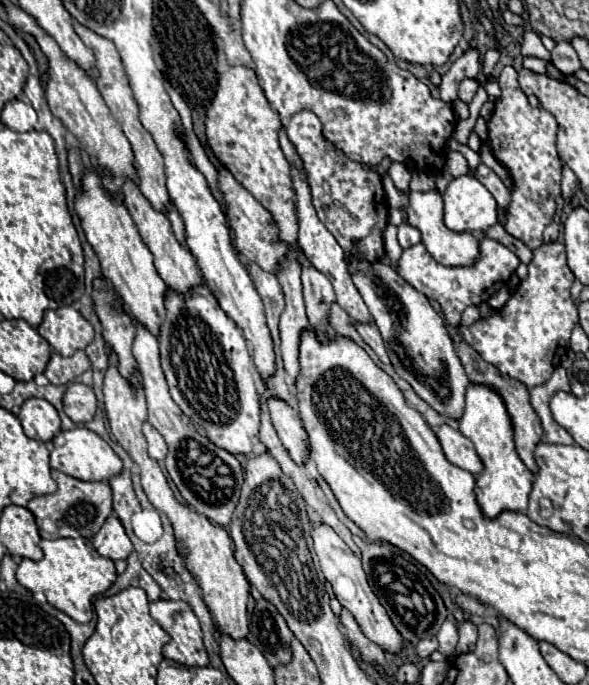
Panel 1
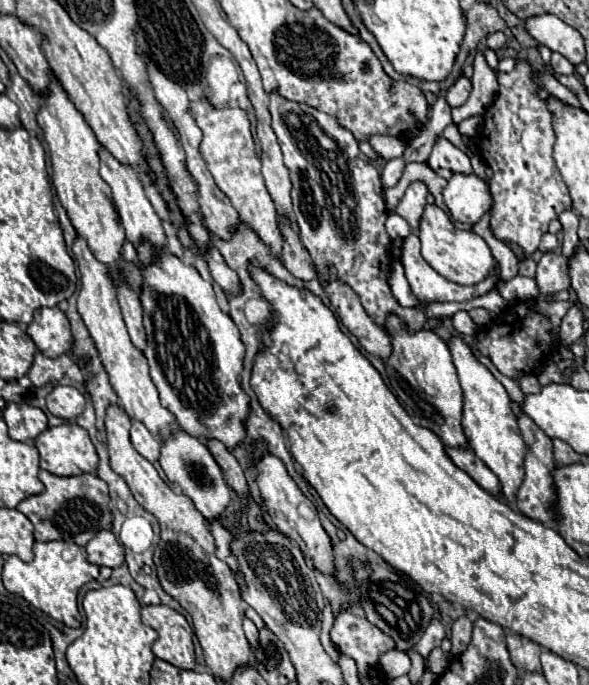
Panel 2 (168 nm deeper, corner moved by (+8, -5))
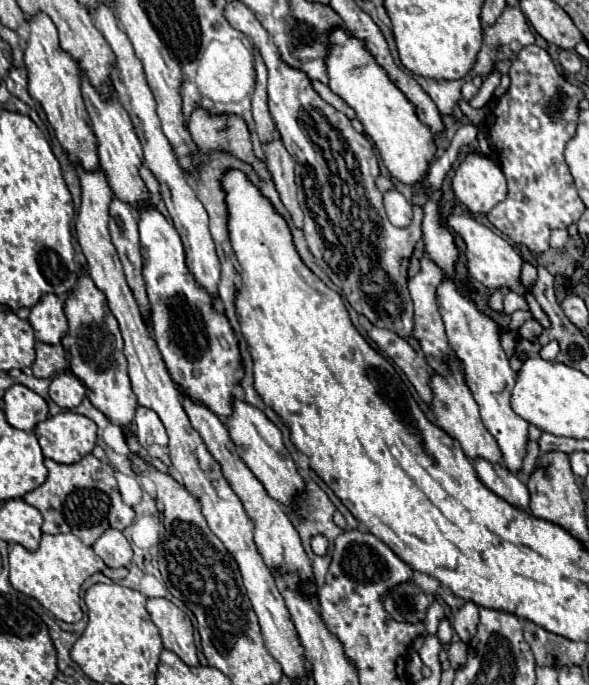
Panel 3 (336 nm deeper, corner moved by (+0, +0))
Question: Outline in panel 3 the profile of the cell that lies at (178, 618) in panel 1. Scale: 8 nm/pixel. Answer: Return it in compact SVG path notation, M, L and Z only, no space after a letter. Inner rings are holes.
M147 599L147 611L157 625L165 649L177 653L187 665L197 665L197 649L193 643L191 619L169 599Z

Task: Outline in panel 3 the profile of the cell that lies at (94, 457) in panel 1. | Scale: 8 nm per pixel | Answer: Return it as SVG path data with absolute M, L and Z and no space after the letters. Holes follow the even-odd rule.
M61 411L37 423L33 431L45 457L57 463L77 463L97 443L97 425L85 415Z

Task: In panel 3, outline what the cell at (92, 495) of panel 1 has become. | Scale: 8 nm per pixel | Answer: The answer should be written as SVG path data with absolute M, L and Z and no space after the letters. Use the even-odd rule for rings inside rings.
M89 453L81 461L71 465L45 459L45 467L49 469L47 481L23 497L29 505L41 511L43 533L73 533L85 545L93 545L103 535L103 531L107 529L123 531L133 523L135 511L133 507L123 503L121 493L117 489L115 471L111 465L99 461L95 455Z

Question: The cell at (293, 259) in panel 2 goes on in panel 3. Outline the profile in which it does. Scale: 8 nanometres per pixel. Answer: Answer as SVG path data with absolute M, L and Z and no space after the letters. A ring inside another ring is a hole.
M273 139L269 143L263 143L263 151L267 155L267 167L273 175L273 181L277 185L277 191L281 195L281 201L285 203L287 211L293 217L293 223L297 227L303 227L303 213L299 211L297 205L297 195L295 195L295 161L293 157L287 153L285 145L281 139Z

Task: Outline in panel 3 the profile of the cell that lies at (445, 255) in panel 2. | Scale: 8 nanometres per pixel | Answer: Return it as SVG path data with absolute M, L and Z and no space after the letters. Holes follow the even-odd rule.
M451 215L447 219L447 225L465 241L465 257L467 257L467 269L475 281L485 285L487 289L521 289L521 267L523 259L521 255L511 247L509 241L505 241L501 235L493 233L483 223L467 217L467 215Z

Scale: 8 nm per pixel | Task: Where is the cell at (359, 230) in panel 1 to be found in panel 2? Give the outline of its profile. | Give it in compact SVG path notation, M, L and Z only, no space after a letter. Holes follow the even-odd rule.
M271 94L269 96L269 112L273 116L273 130L277 134L281 152L285 156L285 166L291 172L293 180L293 210L295 218L301 230L301 242L303 246L311 252L313 262L319 266L319 278L331 278L339 276L345 284L349 284L357 296L361 298L363 308L367 314L383 326L385 314L395 312L407 320L407 326L411 330L423 328L427 316L421 314L421 310L409 310L401 308L397 300L391 296L387 278L389 278L389 268L391 268L391 254L389 252L389 236L385 230L385 220L387 220L387 206L383 202L383 188L379 180L379 172L373 164L369 164L369 158L359 150L357 140L347 132L345 128L339 128L331 116L307 106L307 104L295 104L291 100L283 100L281 96Z

